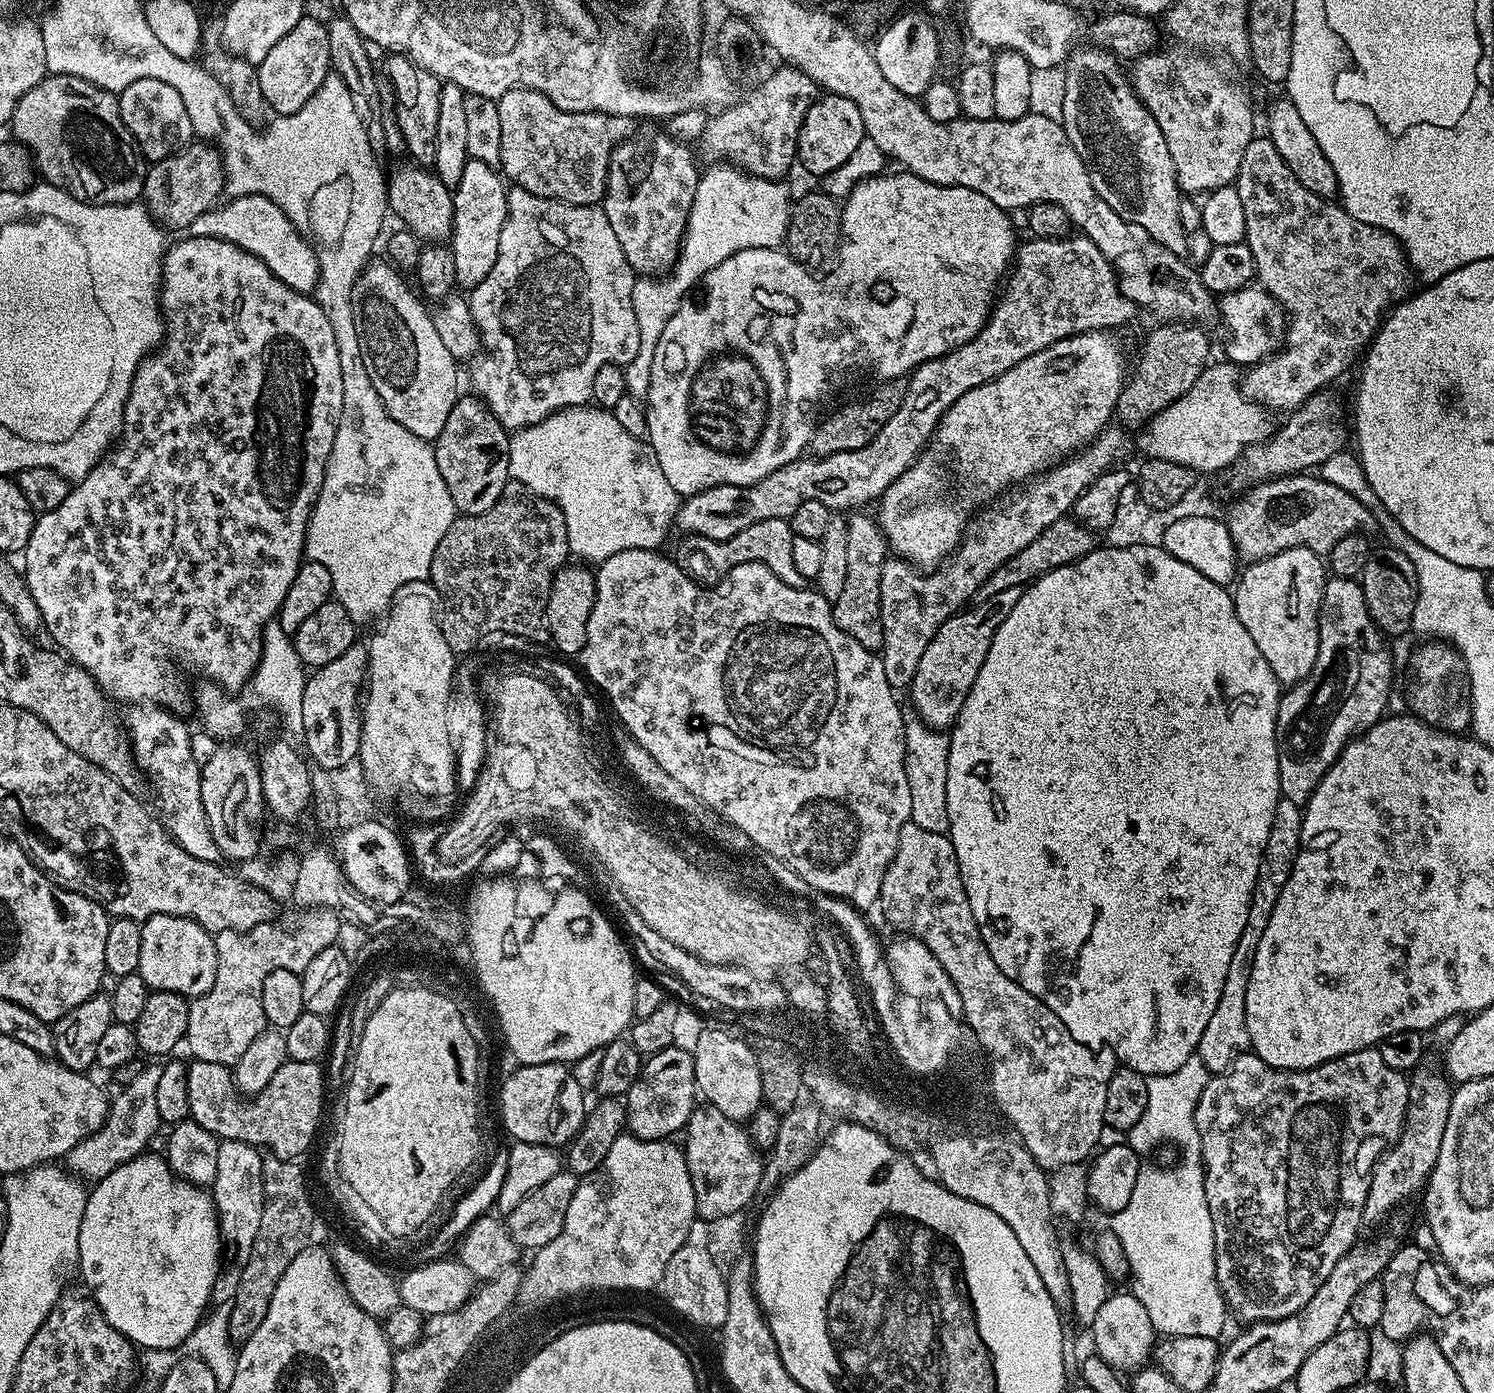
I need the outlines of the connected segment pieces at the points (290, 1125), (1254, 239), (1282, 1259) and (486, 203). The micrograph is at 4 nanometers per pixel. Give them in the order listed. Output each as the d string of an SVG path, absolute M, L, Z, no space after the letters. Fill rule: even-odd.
M193 1059L188 1064L186 1074L186 1095L190 1098L189 1117L221 1140L241 1140L257 1145L283 1160L299 1161L299 1156L311 1146L320 1128L320 1111L324 1108L324 1072L320 1067L317 1062L287 1059L265 1089L251 1098L245 1098L236 1088L233 1069L229 1065Z
M1257 135L1250 142L1250 146L1246 146L1246 154L1242 154L1242 166L1238 170L1234 186L1238 190L1238 198L1242 198L1242 210L1246 213L1244 243L1250 246L1250 254L1254 258L1255 279L1261 288L1265 288L1284 307L1286 313L1286 327L1282 347L1275 354L1261 360L1259 364L1251 365L1243 373L1242 387L1248 399L1255 400L1257 404L1265 409L1273 410L1272 408L1277 408L1281 414L1287 414L1293 412L1296 408L1301 408L1316 392L1327 389L1331 385L1328 384L1331 380L1338 379L1351 366L1352 362L1354 364L1357 361L1357 358L1375 338L1376 331L1380 328L1380 321L1385 313L1408 299L1413 291L1414 273L1408 264L1408 259L1404 256L1404 247L1396 241L1394 236L1384 232L1381 228L1375 228L1373 224L1358 222L1358 218L1351 216L1345 208L1340 207L1339 203L1306 190L1306 186L1302 186L1302 182L1298 182L1298 178L1294 178L1294 174L1290 174L1290 166L1286 166L1286 162L1282 162L1282 154L1278 154L1278 150L1274 150L1274 142L1270 142L1267 135Z
M1379 1047L1354 1050L1319 1064L1317 1068L1305 1068L1303 1072L1271 1068L1255 1052L1249 1050L1237 1054L1226 1071L1209 1075L1206 1090L1202 1090L1202 1098L1198 1098L1198 1106L1194 1110L1194 1122L1198 1126L1200 1153L1204 1163L1206 1206L1210 1206L1210 1218L1214 1222L1216 1277L1225 1305L1231 1311L1233 1308L1249 1325L1284 1319L1300 1310L1310 1298L1314 1298L1314 1294L1318 1294L1318 1286L1330 1278L1330 1270L1334 1270L1334 1266L1338 1266L1340 1259L1357 1243L1356 1235L1362 1231L1360 1219L1366 1194L1370 1190L1372 1169L1381 1156L1400 1141L1408 1105L1408 1082L1409 1077L1405 1073L1390 1070L1390 1066L1386 1066Z
M469 159L466 170L462 172L462 178L456 184L452 193L454 202L454 218L452 219L452 235L450 247L454 256L457 285L462 289L471 290L494 270L494 262L498 262L498 244L502 238L502 228L508 217L508 188L503 175L493 165L485 160Z

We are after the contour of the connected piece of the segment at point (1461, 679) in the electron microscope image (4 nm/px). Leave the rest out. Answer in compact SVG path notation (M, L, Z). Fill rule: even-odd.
M1424 642L1408 660L1408 708L1411 715L1431 728L1464 734L1472 723L1472 706L1466 687L1464 661L1447 642Z

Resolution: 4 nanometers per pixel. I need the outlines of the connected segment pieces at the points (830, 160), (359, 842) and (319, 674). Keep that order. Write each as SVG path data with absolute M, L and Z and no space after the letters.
M824 94L806 110L796 139L796 160L810 175L823 178L838 170L854 154L864 138L862 114L858 114L858 106L854 106L850 98Z
M367 818L345 827L340 841L334 845L341 870L347 880L347 887L358 896L371 901L376 906L389 906L402 900L408 883L414 877L410 867L410 856L405 841L399 840L379 819Z
M355 643L339 658L315 669L306 680L306 729L311 761L328 771L355 761L360 751L362 714L360 697L368 670L368 650Z

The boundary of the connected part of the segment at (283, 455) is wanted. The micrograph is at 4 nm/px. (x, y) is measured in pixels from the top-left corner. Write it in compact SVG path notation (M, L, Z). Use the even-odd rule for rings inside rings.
M185 235L184 240L180 240L176 245L169 247L164 253L164 271L160 277L160 306L164 313L166 331L163 341L159 348L144 357L140 368L136 372L136 377L130 388L128 401L124 407L124 424L120 428L120 434L113 447L105 452L104 456L92 467L90 474L82 478L71 489L67 498L56 509L49 512L41 512L37 515L36 525L32 527L32 533L25 546L22 559L22 575L28 584L30 594L34 602L38 602L40 611L40 623L43 631L48 631L52 635L52 640L63 655L67 656L73 664L80 668L85 668L92 679L100 686L100 691L112 696L116 700L128 700L127 702L147 702L149 704L159 704L161 708L167 708L170 712L177 714L183 713L183 708L190 704L190 692L184 689L184 684L180 681L180 676L176 673L175 660L180 659L182 663L189 664L196 672L201 672L205 681L219 685L229 694L236 694L240 687L247 685L251 681L252 673L256 671L262 646L264 645L264 628L267 624L273 623L277 619L282 598L286 598L286 590L290 590L290 582L294 582L294 574L298 574L300 565L305 559L304 543L306 542L306 530L308 520L312 516L312 507L316 504L322 482L324 481L324 471L330 458L330 450L334 446L336 431L340 425L340 416L344 413L344 391L342 390L342 366L338 363L338 342L334 342L334 330L330 327L330 322L326 319L326 314L316 305L315 299L311 295L296 292L290 286L283 284L254 254L243 252L238 246L234 246L225 240L219 240L213 236L190 236Z

